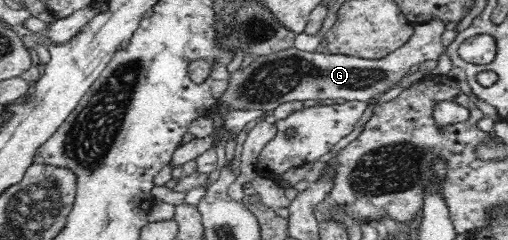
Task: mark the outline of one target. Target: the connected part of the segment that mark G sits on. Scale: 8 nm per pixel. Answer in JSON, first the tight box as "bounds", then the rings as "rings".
{"bounds":[222,18,445,111],"rings":[[[433,18],[428,22],[414,24],[413,35],[395,51],[381,59],[363,59],[352,55],[329,54],[289,48],[264,56],[255,56],[247,67],[240,67],[229,74],[229,81],[223,95],[222,104],[239,111],[274,110],[287,101],[316,101],[343,99],[347,102],[369,102],[387,92],[399,83],[405,74],[417,69],[419,63],[438,60],[444,51],[441,35],[445,22]]]}

